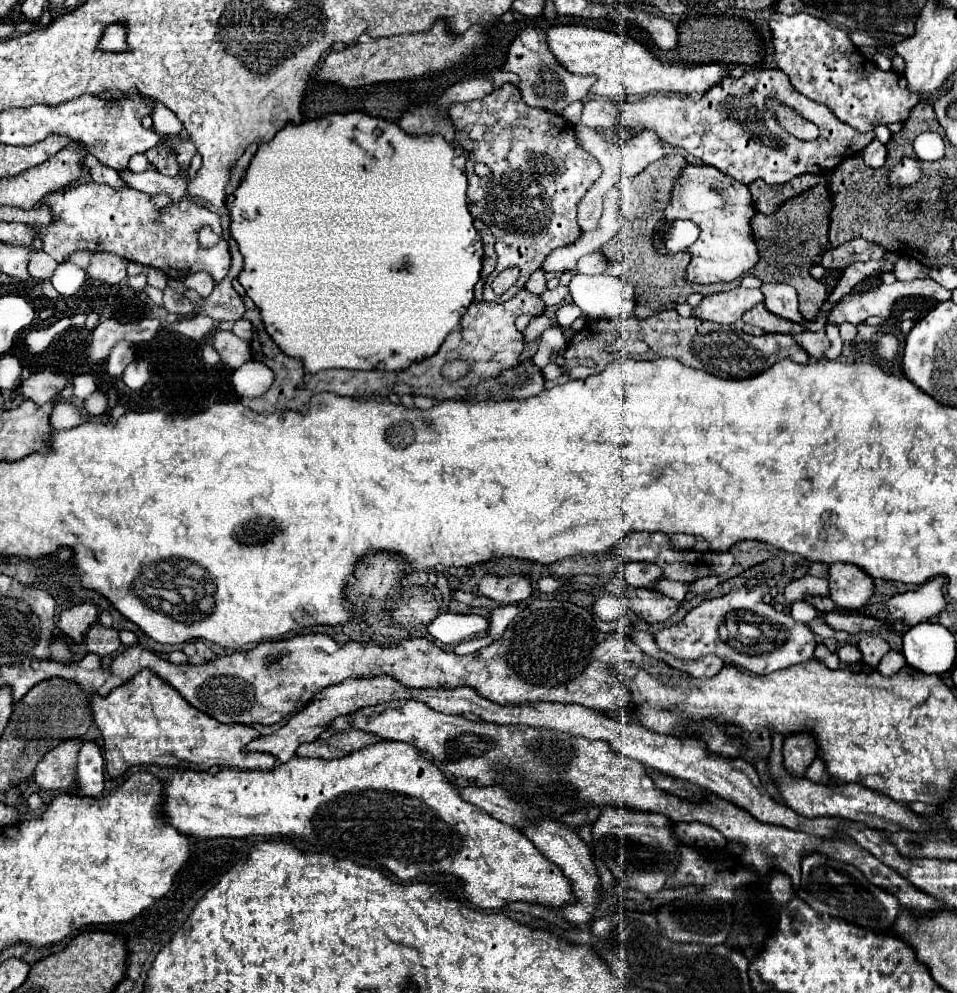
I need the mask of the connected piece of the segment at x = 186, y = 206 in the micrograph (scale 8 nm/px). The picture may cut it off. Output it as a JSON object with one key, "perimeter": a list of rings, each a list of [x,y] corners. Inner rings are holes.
{"perimeter":[[[91,181],[63,193],[55,191],[45,195],[41,203],[51,205],[55,213],[55,225],[39,233],[43,251],[47,251],[59,263],[65,261],[75,249],[87,249],[121,255],[127,261],[161,269],[167,277],[175,279],[185,279],[189,273],[205,271],[215,283],[219,283],[229,271],[229,243],[223,237],[211,249],[203,249],[197,241],[197,233],[203,225],[211,225],[215,233],[223,235],[221,217],[207,207],[193,203],[191,199],[155,209],[147,193],[135,189],[123,189],[123,193],[115,193],[115,189],[107,189],[107,185]]]}

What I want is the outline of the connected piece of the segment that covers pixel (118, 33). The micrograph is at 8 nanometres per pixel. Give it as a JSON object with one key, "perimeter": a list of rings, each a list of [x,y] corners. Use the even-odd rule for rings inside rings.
{"perimeter":[[[113,25],[111,29],[107,29],[105,37],[101,37],[101,49],[103,51],[123,51],[123,49],[127,49],[123,25]]]}

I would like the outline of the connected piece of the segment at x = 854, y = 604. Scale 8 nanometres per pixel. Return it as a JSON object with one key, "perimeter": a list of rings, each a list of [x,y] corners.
{"perimeter":[[[829,565],[831,599],[843,609],[861,609],[875,593],[875,581],[855,565]]]}

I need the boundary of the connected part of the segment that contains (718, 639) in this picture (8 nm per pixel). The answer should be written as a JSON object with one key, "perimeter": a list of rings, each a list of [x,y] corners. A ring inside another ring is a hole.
{"perimeter":[[[755,585],[755,587],[741,587],[735,589],[723,597],[707,599],[699,607],[691,609],[679,625],[663,627],[659,633],[655,633],[655,643],[661,651],[667,655],[679,659],[679,661],[695,661],[705,655],[717,655],[723,661],[729,661],[731,665],[737,665],[753,675],[769,675],[777,669],[785,669],[789,665],[797,665],[801,661],[807,661],[813,657],[813,631],[807,623],[797,623],[789,613],[777,613],[769,603],[763,601],[763,595],[769,591],[769,585]]]}

